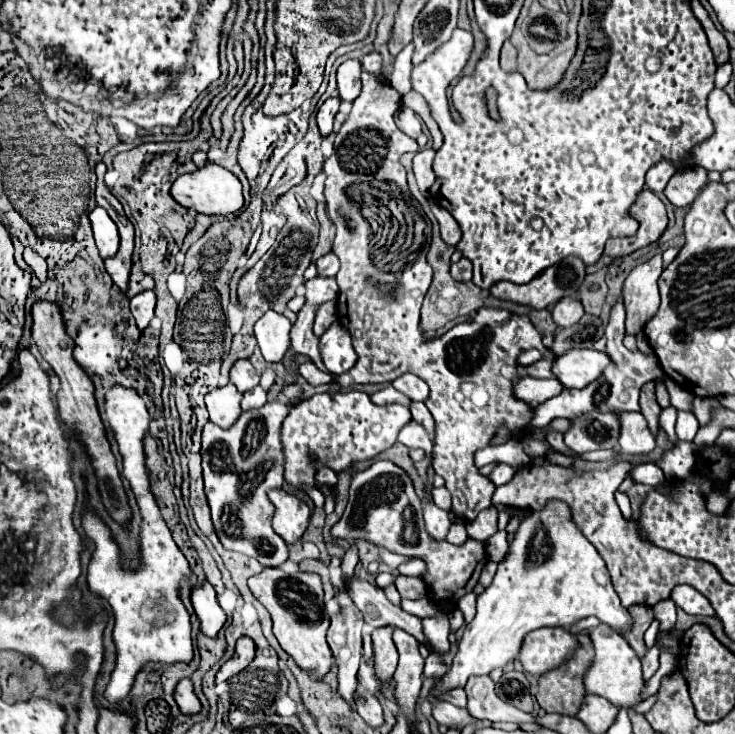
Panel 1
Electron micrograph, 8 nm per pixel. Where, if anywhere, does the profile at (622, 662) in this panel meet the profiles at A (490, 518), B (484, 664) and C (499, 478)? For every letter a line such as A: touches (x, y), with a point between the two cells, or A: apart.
A: apart
B: touches (612, 628)
C: apart

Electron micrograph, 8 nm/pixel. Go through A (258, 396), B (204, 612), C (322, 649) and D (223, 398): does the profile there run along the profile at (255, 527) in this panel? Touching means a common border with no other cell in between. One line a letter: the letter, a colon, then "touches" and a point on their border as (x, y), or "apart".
A: touches (254, 409)
B: apart
C: touches (271, 566)
D: touches (227, 427)

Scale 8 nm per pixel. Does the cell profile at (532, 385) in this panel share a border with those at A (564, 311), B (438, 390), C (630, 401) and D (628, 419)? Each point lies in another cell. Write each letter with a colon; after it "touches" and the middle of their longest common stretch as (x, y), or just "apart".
A: apart
B: touches (530, 377)
C: touches (549, 397)
D: apart

